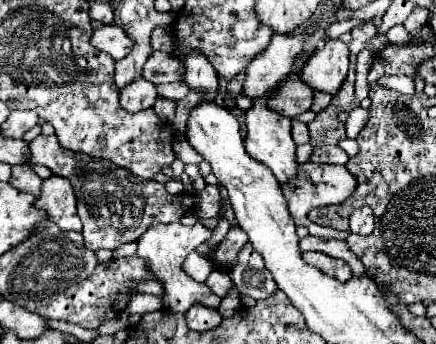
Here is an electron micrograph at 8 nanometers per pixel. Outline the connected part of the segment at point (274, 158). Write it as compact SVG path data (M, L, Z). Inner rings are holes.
M266 96L264 98L258 98L254 100L254 106L246 112L246 128L248 128L248 136L246 136L246 152L266 164L274 176L280 180L280 182L286 182L286 180L292 180L296 176L296 144L290 136L290 120L286 120L284 116L278 116L274 110L270 110L266 106Z

